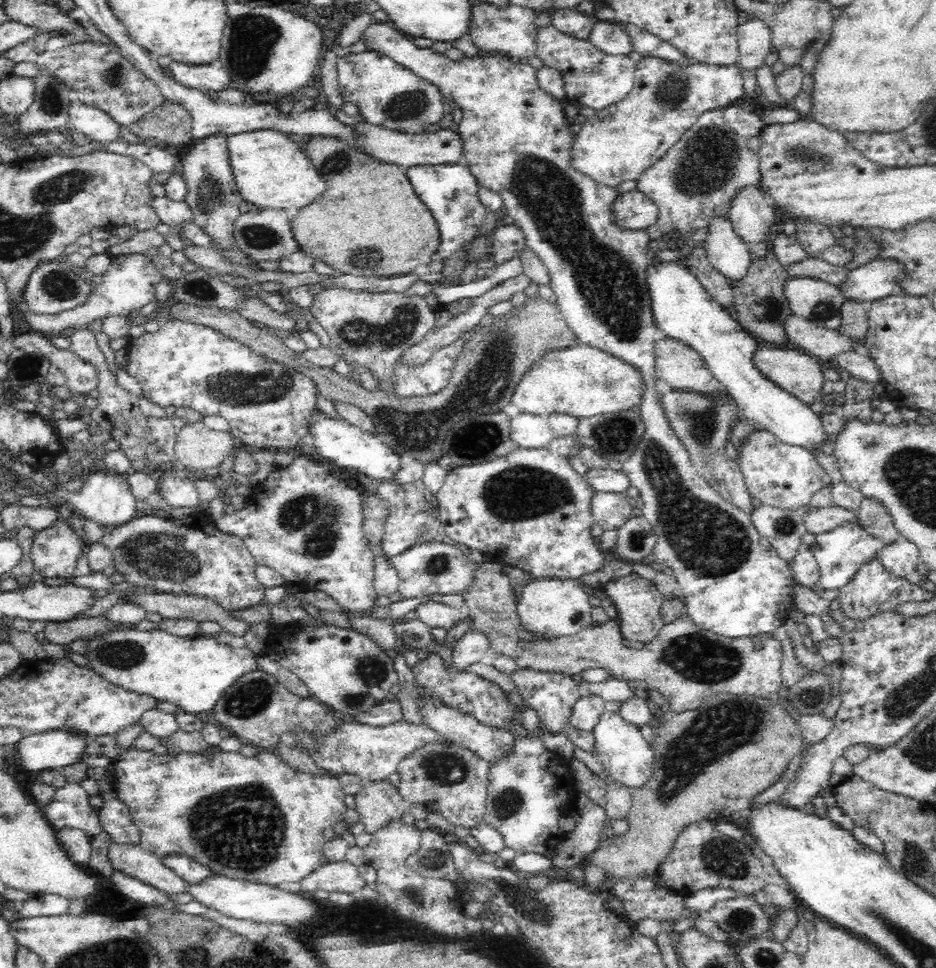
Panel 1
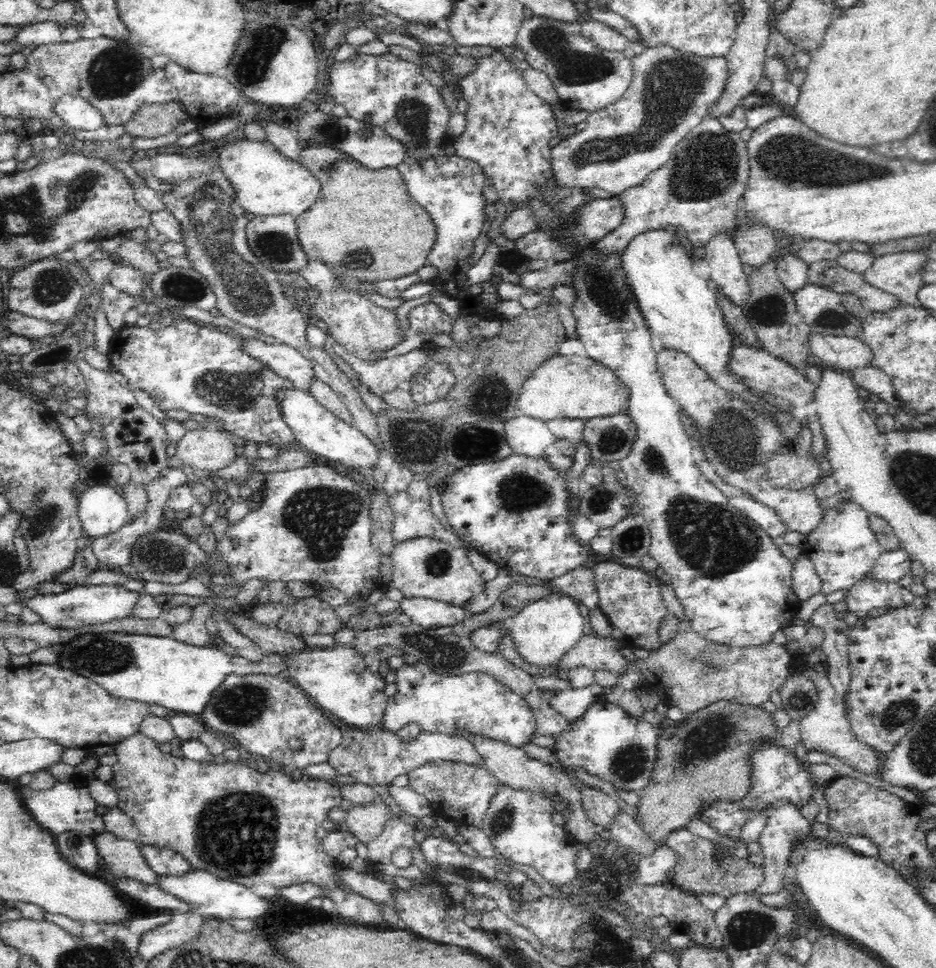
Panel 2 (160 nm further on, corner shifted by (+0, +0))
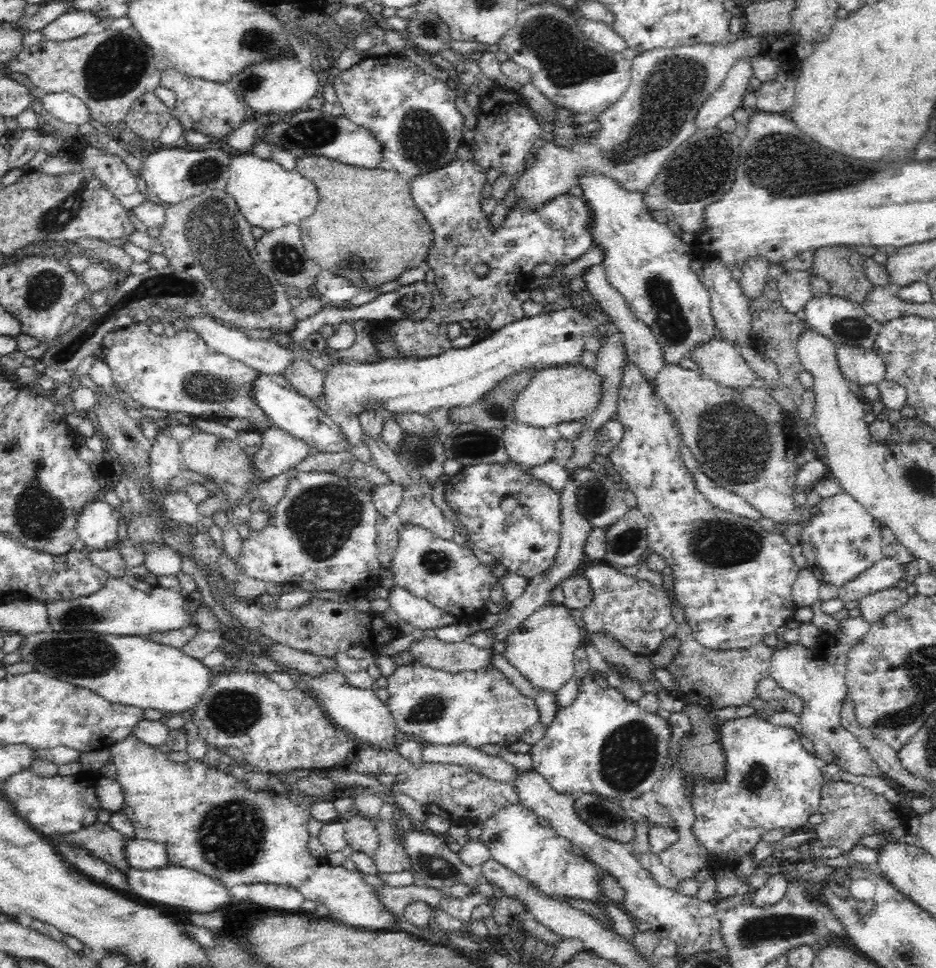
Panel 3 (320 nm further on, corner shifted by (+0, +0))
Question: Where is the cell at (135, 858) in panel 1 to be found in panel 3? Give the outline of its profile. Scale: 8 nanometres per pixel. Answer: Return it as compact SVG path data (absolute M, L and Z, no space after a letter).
M98 821L78 832L70 832L64 836L49 836L49 840L54 844L58 844L60 841L76 843L76 845L90 850L96 858L111 864L118 872L125 875L132 867L126 857L124 837L109 823Z

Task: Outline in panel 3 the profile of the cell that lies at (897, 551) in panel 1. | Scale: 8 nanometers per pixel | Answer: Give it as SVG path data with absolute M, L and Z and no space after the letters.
M884 557L878 560L871 568L864 570L858 578L838 590L838 599L843 602L857 601L880 590L894 587L904 579L907 566L896 558Z

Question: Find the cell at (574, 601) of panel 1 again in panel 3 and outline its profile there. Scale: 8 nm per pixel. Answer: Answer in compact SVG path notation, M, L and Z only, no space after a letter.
M544 604L528 615L522 624L516 625L505 640L504 656L528 681L546 691L557 690L572 676L576 650L582 643L582 628L565 605Z

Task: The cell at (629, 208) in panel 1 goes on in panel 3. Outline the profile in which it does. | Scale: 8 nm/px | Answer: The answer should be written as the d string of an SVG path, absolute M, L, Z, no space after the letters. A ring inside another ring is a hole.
M452 159L439 167L430 169L428 172L416 173L410 178L410 191L413 203L420 212L424 213L426 220L430 223L433 232L433 243L430 252L426 257L426 264L435 274L435 290L431 300L431 307L421 319L400 319L389 322L386 327L388 334L382 334L374 340L374 345L382 351L384 358L398 357L429 357L438 356L451 348L448 338L448 326L452 322L463 320L484 320L488 329L492 332L500 330L516 320L522 320L525 315L522 312L522 302L518 302L511 296L511 290L521 286L516 279L522 274L529 273L527 278L532 278L533 268L540 263L548 263L559 268L562 265L570 264L575 258L582 256L594 245L594 217L592 209L583 196L565 195L546 202L536 212L523 213L521 206L514 202L506 214L501 226L494 230L489 218L486 218L482 211L482 199L485 192L486 172L488 168L473 160ZM478 263L488 266L488 274L482 277L472 269Z

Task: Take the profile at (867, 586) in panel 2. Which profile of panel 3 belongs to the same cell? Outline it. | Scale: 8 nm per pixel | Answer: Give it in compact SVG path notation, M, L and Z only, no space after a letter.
M891 587L860 598L858 610L860 610L861 617L872 624L880 620L884 613L904 605L910 598L904 590Z

